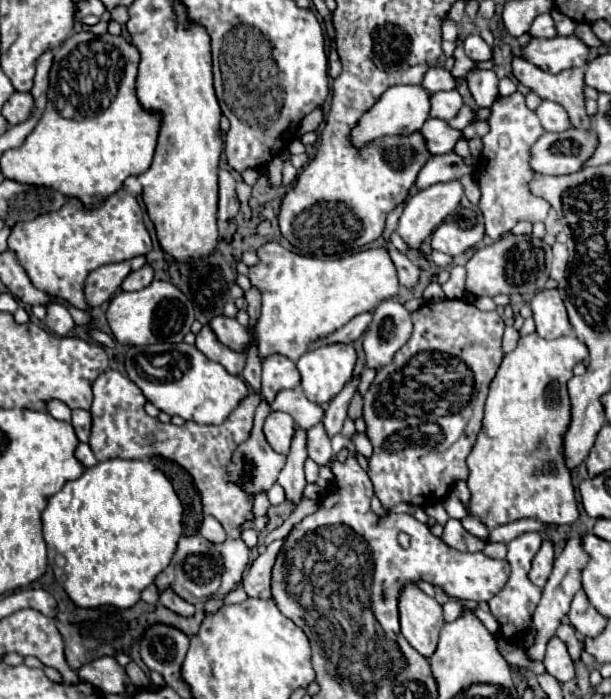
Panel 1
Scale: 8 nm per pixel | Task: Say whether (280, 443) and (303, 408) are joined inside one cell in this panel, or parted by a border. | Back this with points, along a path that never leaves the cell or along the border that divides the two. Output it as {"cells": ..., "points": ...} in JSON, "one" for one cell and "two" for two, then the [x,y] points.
{"cells":"two","points":[[272,410],[284,411],[285,413],[289,413],[289,415],[291,415],[291,417],[293,417],[293,419],[295,420],[296,426]]}

